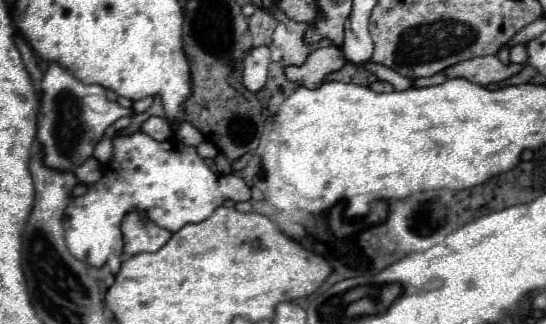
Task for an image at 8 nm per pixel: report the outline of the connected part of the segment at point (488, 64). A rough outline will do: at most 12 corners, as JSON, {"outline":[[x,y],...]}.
{"outline":[[496,55],[476,57],[434,77],[412,81],[414,87],[438,85],[454,77],[478,85],[500,83],[520,65],[502,65]]}

